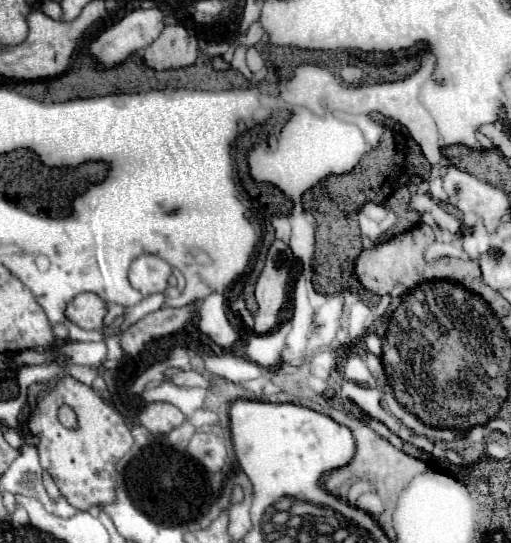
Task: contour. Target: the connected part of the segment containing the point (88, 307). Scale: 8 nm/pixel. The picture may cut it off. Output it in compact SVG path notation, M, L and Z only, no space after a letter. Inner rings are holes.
M80 293L68 307L66 319L82 329L102 329L102 319L106 315L106 303L94 293Z

